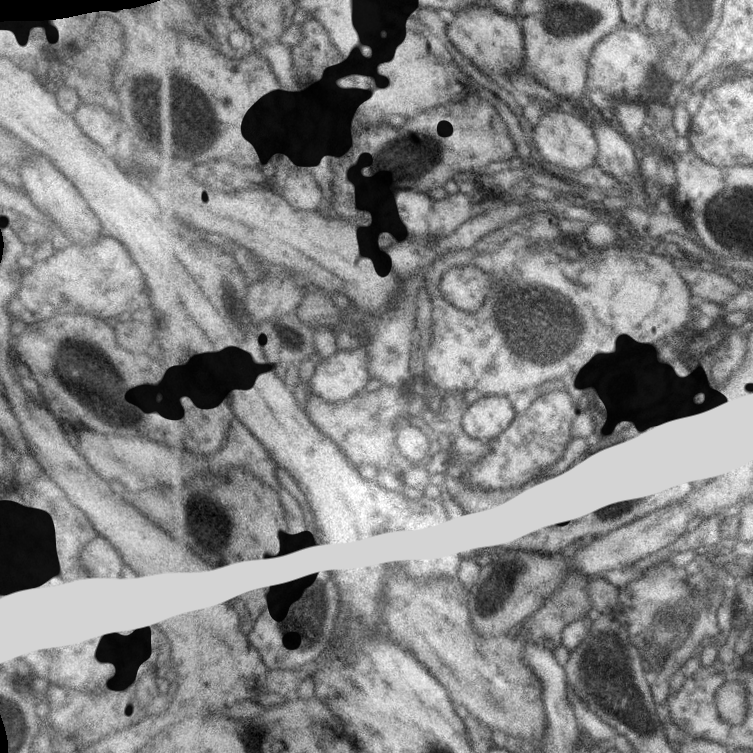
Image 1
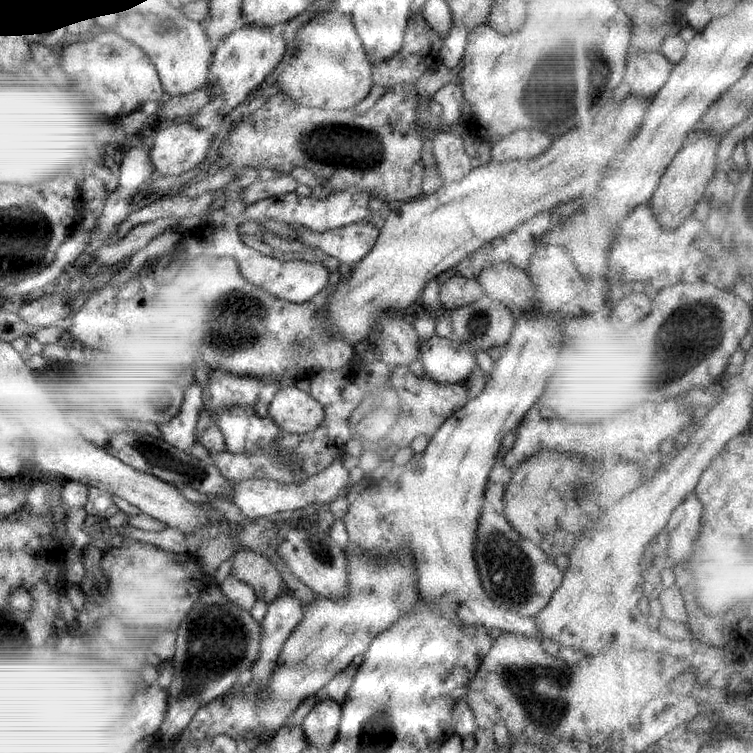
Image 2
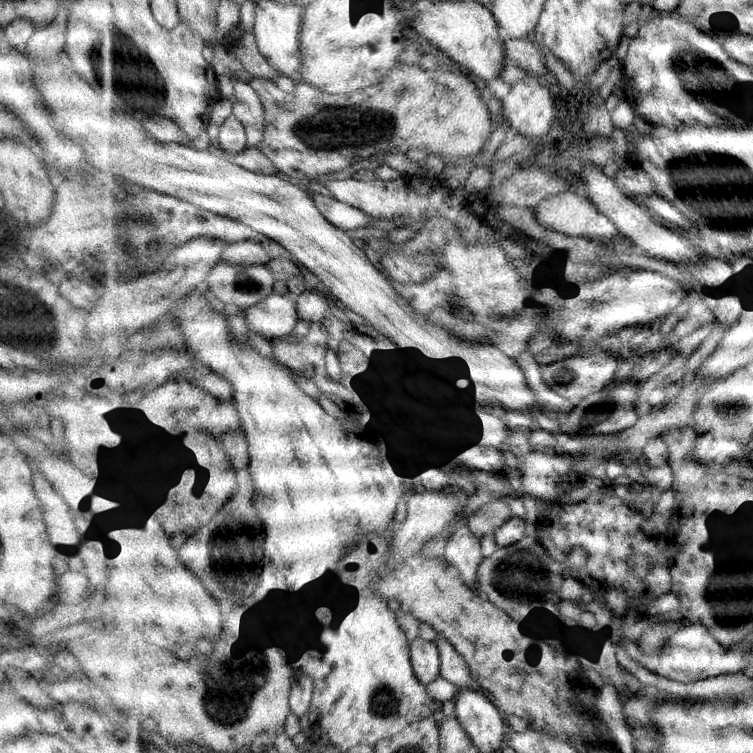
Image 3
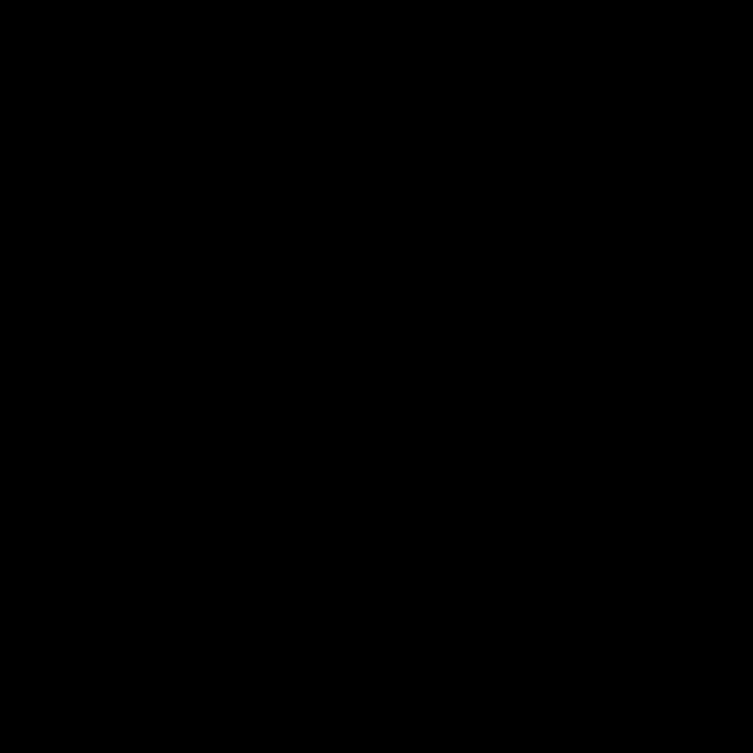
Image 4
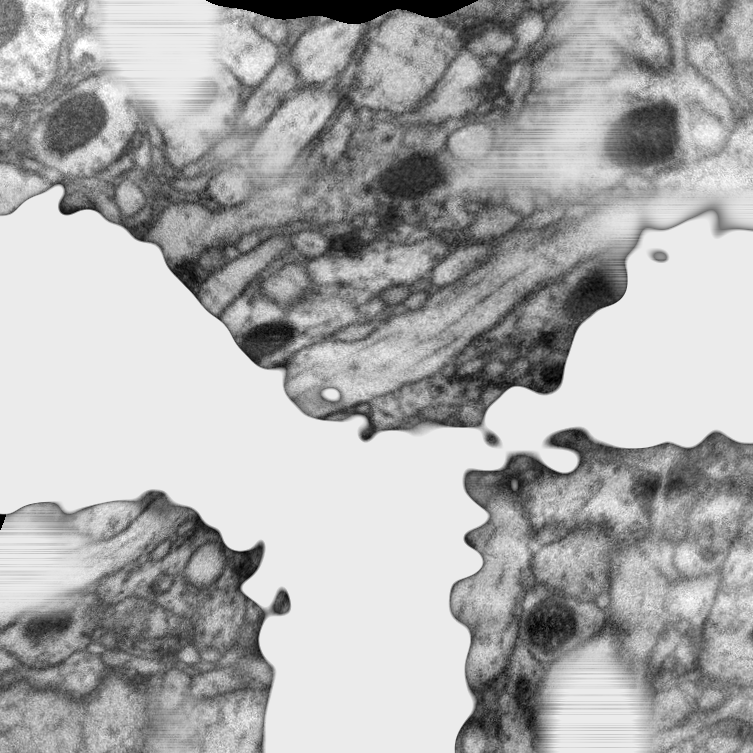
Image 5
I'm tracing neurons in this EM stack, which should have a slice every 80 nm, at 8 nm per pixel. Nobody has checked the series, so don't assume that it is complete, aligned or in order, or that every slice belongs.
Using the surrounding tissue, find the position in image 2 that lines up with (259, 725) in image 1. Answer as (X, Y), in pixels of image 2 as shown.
(560, 669)

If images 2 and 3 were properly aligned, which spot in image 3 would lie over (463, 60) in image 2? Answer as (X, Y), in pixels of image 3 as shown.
(204, 55)

